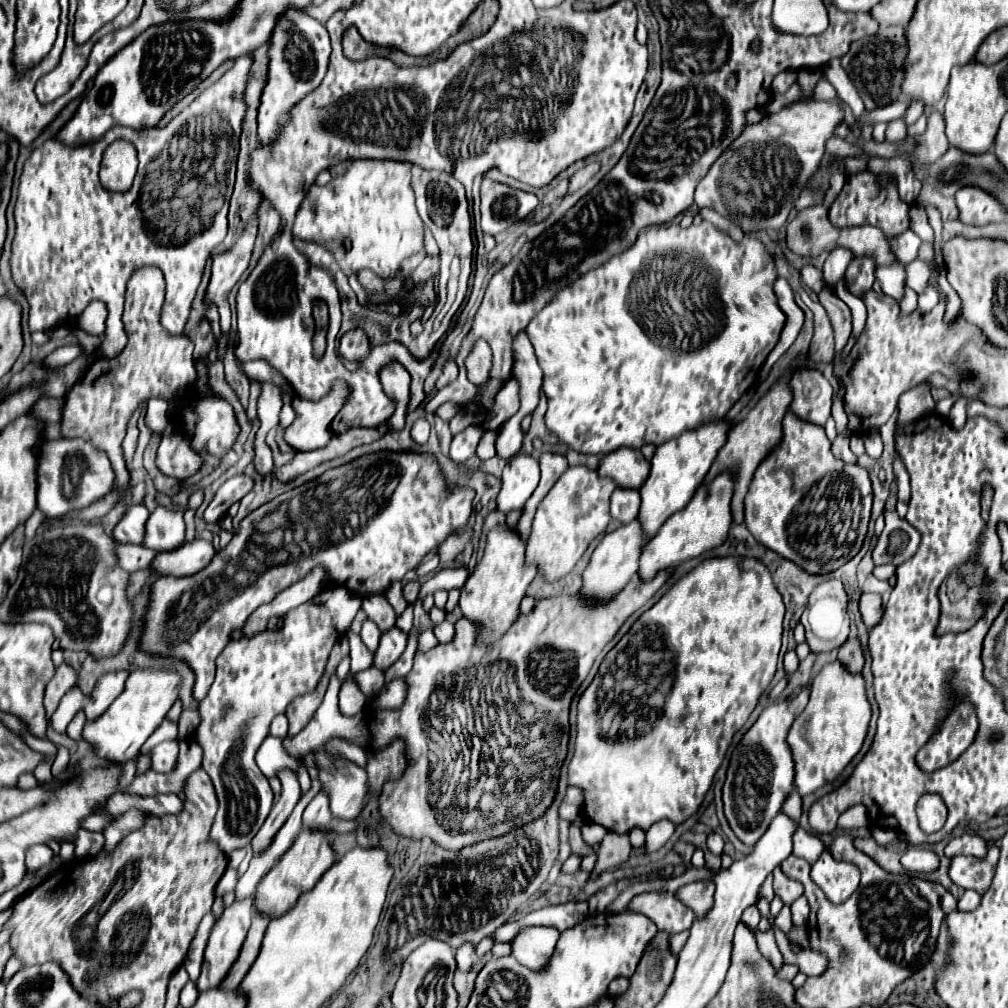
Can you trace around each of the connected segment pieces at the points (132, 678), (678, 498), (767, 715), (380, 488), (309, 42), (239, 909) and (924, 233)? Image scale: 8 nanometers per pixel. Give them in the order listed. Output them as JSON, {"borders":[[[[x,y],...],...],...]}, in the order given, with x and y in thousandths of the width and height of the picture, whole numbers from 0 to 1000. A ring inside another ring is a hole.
{"borders":[[[[132,666],[126,672],[122,688],[94,715],[82,721],[82,733],[92,741],[94,749],[108,755],[130,755],[138,749],[140,739],[160,719],[168,701],[176,695],[180,674],[166,666]]],[[[707,418],[705,422],[695,422],[695,426],[689,426],[688,430],[678,430],[676,434],[652,443],[652,447],[646,455],[646,469],[634,485],[636,505],[634,505],[632,517],[634,517],[640,533],[650,531],[654,527],[654,523],[668,509],[672,509],[676,503],[680,503],[684,499],[684,495],[689,491],[691,483],[695,481],[699,469],[703,467],[711,447],[719,439],[719,434],[721,434],[721,420]]],[[[797,682],[787,695],[771,695],[757,703],[757,707],[735,731],[733,739],[725,749],[721,773],[717,779],[719,811],[727,826],[739,838],[749,838],[755,832],[765,813],[775,805],[777,795],[789,781],[789,755],[781,737],[781,725],[789,711],[801,701],[803,688],[803,682]]],[[[374,447],[374,449],[366,449],[366,451],[360,451],[360,453],[356,453],[356,455],[350,455],[348,459],[342,459],[342,461],[338,461],[338,463],[328,465],[326,469],[322,469],[322,471],[311,475],[309,479],[311,479],[311,485],[303,485],[303,483],[301,483],[301,485],[293,485],[293,487],[289,487],[289,489],[277,491],[275,495],[271,495],[271,497],[259,501],[257,505],[253,505],[251,509],[247,509],[247,511],[239,517],[239,521],[237,521],[237,525],[233,527],[229,539],[227,539],[221,547],[213,549],[213,553],[209,555],[209,559],[207,559],[203,564],[199,564],[197,568],[193,568],[193,570],[189,570],[189,572],[176,572],[176,574],[174,574],[174,572],[158,572],[158,574],[150,580],[148,596],[146,596],[146,606],[144,606],[144,610],[142,610],[142,628],[140,628],[140,632],[138,632],[138,644],[140,644],[142,648],[148,648],[148,650],[156,650],[156,652],[176,652],[176,654],[184,656],[184,658],[188,660],[188,664],[193,668],[193,680],[191,680],[191,691],[193,691],[193,695],[203,693],[203,689],[205,689],[205,686],[207,686],[207,682],[209,682],[209,678],[211,678],[211,672],[213,672],[213,654],[215,654],[215,652],[219,650],[219,646],[225,642],[229,624],[237,624],[237,622],[243,618],[243,614],[245,614],[259,598],[269,596],[277,586],[281,586],[283,582],[291,580],[293,576],[297,576],[299,572],[303,572],[303,570],[305,570],[307,566],[311,566],[313,563],[322,563],[324,570],[326,570],[330,576],[334,576],[336,580],[344,582],[344,584],[352,588],[352,590],[358,590],[358,592],[360,592],[360,590],[376,590],[376,588],[380,588],[390,576],[398,576],[400,570],[402,570],[406,564],[414,563],[414,561],[418,559],[418,555],[420,555],[428,545],[432,545],[434,541],[438,541],[438,539],[439,539],[445,531],[449,531],[455,523],[461,523],[463,517],[465,517],[465,513],[467,513],[467,509],[469,509],[469,503],[467,503],[469,493],[471,493],[469,485],[465,485],[465,483],[451,483],[449,487],[445,487],[445,485],[443,485],[443,479],[441,479],[441,471],[439,471],[439,467],[438,467],[438,461],[436,461],[434,453],[432,453],[432,451],[424,451],[424,449],[410,449],[410,447]],[[305,495],[314,495],[316,503],[314,503],[314,505],[305,505],[305,501],[303,501]],[[309,521],[311,521],[311,525],[316,525],[316,527],[318,527],[318,533],[307,533],[307,523],[309,523]],[[253,529],[261,529],[261,531],[259,531],[261,535],[251,535],[251,539],[253,539],[253,541],[259,541],[261,547],[257,547],[257,545],[253,547],[253,545],[251,545],[251,549],[249,549],[249,533],[253,533]],[[273,535],[277,537],[277,561],[271,561],[271,559],[267,557],[267,553],[265,553],[267,543],[265,543],[265,539],[259,539],[259,537],[273,537]]],[[[287,7],[281,15],[277,15],[273,29],[269,33],[267,41],[267,70],[265,70],[265,82],[259,92],[259,104],[257,104],[257,140],[259,144],[265,144],[273,140],[277,126],[281,124],[285,110],[299,98],[303,92],[313,88],[318,78],[322,76],[324,64],[328,55],[328,39],[320,23],[311,19],[305,9]]],[[[251,890],[245,892],[233,892],[227,900],[223,900],[223,904],[219,906],[219,910],[211,916],[209,920],[209,928],[205,932],[205,939],[203,939],[203,947],[201,947],[201,957],[199,957],[199,967],[195,971],[195,979],[197,983],[205,983],[211,981],[219,975],[219,969],[227,963],[227,957],[231,957],[231,953],[235,951],[235,945],[243,934],[245,922],[249,918],[249,902],[251,902]]],[[[908,201],[904,205],[904,227],[920,241],[926,241],[928,239],[928,231],[926,231],[926,225],[922,223],[922,217],[920,217],[920,211],[918,211],[918,205],[914,201]]]]}

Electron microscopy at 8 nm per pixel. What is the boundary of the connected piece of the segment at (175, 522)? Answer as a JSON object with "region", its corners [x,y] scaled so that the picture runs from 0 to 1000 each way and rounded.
{"region":[[[156,503],[148,517],[146,517],[146,529],[142,541],[152,547],[168,547],[174,545],[184,537],[184,517],[182,517],[182,505],[166,505]]]}

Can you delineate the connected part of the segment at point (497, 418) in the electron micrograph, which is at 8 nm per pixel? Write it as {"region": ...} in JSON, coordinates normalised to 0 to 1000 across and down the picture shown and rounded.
{"region":[[[507,374],[499,386],[493,390],[491,400],[483,412],[481,418],[481,426],[491,428],[499,418],[503,418],[507,412],[511,412],[515,406],[515,378],[511,374]]]}

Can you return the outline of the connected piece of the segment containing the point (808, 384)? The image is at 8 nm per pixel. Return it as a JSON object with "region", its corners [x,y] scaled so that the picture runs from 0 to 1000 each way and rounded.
{"region":[[[795,364],[787,368],[783,382],[787,388],[785,406],[791,408],[797,418],[818,422],[824,414],[826,400],[826,384],[818,372],[809,364]]]}

